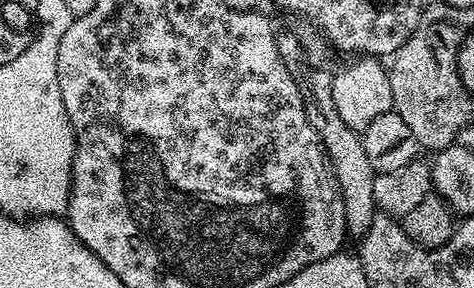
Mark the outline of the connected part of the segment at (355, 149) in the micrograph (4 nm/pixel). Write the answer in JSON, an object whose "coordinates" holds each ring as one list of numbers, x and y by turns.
{"coordinates":[[281,32,276,42,278,55,282,55,282,63,286,63,286,71,290,71,294,83,298,83,306,119,310,119,310,125,314,127,314,131,318,131,320,141,324,144,332,176,336,179,336,185,340,188,340,197,344,201,348,237,359,239,366,231,370,231,370,223,378,216,374,203,374,179,377,174,374,167,370,167,370,158,366,156,364,138,357,130,346,127,342,115,338,115,338,110,334,107,332,73,329,70,315,69,308,62,308,53,294,34]]}

